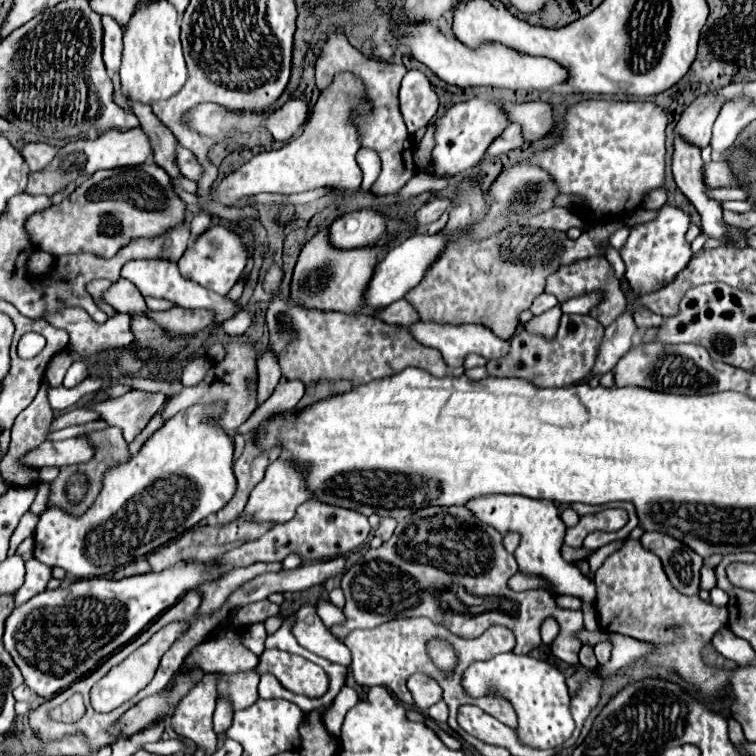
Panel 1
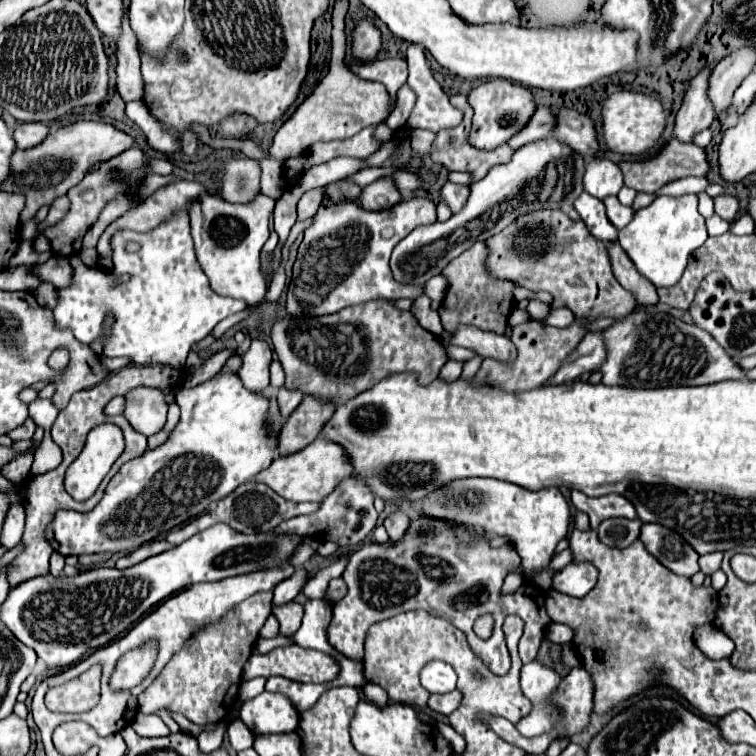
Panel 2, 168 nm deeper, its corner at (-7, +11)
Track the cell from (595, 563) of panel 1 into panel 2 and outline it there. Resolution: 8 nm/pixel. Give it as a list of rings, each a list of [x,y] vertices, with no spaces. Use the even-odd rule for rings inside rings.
[[[571,562],[555,574],[553,588],[569,596],[585,596],[597,584],[599,570],[589,562]]]

